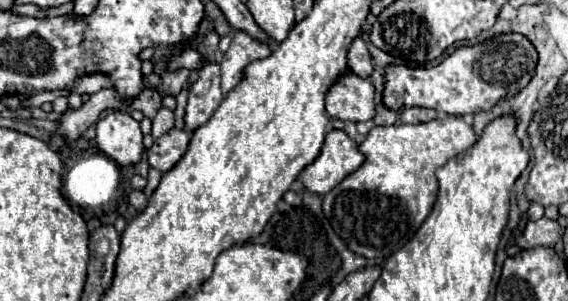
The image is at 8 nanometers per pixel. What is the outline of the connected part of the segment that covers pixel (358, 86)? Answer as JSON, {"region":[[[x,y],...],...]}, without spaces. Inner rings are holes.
{"region":[[[345,72],[339,76],[325,94],[325,108],[331,118],[365,122],[375,116],[373,106],[375,88],[367,78]]]}

